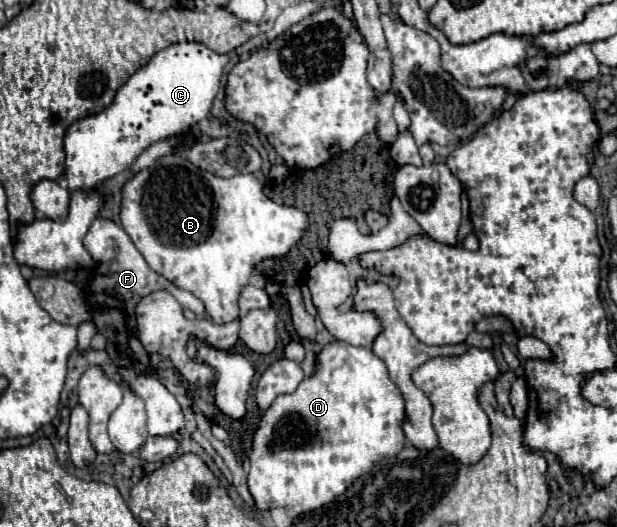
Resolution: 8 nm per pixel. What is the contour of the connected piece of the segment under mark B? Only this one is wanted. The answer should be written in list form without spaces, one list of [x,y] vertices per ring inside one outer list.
[[[183,155],[159,157],[151,167],[139,171],[123,187],[121,225],[145,257],[147,265],[185,291],[191,291],[205,305],[215,323],[231,323],[239,317],[239,295],[247,285],[251,269],[263,259],[285,255],[307,231],[309,219],[299,209],[277,205],[263,193],[263,183],[255,173],[239,173],[223,179],[201,171]]]

